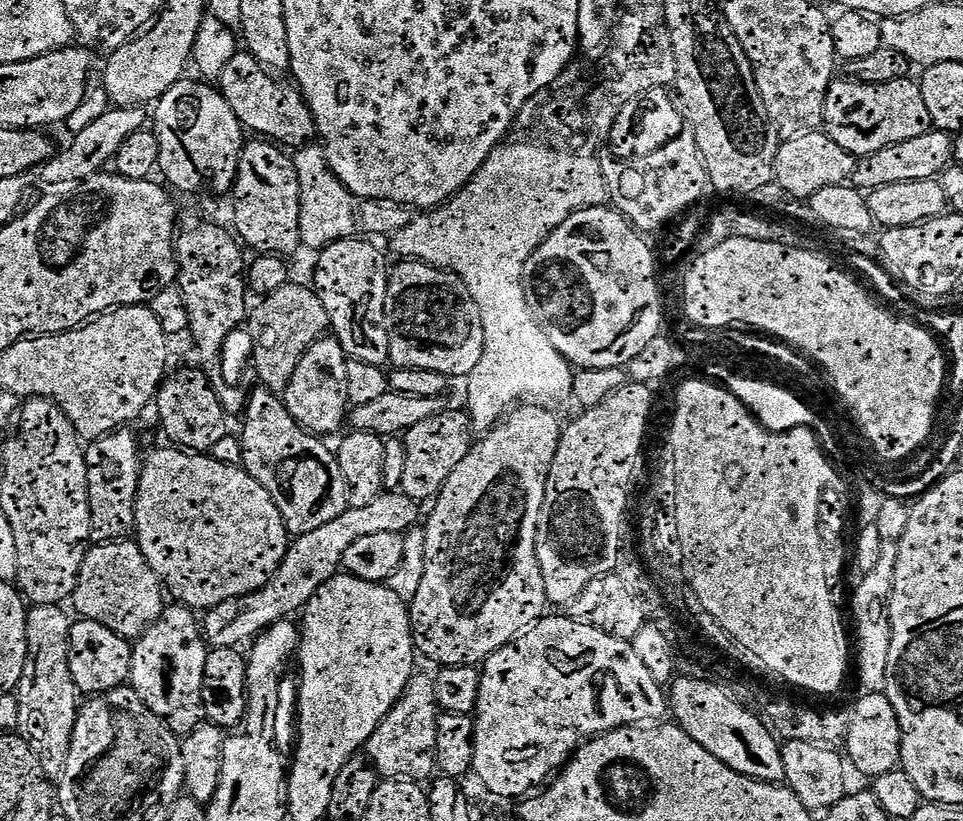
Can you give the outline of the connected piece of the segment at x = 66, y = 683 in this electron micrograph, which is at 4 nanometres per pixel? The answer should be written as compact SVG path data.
M35 605L28 614L27 640L34 651L34 682L21 681L16 688L19 704L18 728L29 740L31 749L42 762L48 779L60 776L60 768L73 749L72 738L80 722L80 689L72 676L69 658L72 656L73 619L57 605Z

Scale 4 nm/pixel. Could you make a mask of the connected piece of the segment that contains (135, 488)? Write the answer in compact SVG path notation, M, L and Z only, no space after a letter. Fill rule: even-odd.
M117 430L101 439L100 457L88 469L88 501L92 504L92 522L101 537L120 542L136 530L136 496L140 493L142 455L132 430Z

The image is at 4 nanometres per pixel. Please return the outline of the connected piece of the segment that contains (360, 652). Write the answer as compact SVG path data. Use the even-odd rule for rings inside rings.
M337 574L321 585L324 596L313 596L303 613L298 651L300 668L304 671L304 681L298 684L298 704L303 709L303 719L328 716L328 712L348 716L348 752L353 757L367 740L369 743L375 737L376 728L413 683L412 667L418 662L414 638L404 640L404 611L409 609L405 599L390 590L387 583L362 581L356 584L358 579L351 574ZM392 648L404 648L408 656L392 656L392 660L388 660Z

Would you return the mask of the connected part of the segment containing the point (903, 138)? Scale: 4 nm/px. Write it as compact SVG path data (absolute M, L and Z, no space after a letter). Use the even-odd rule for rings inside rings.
M836 78L829 87L822 128L842 150L859 158L898 142L910 142L910 138L933 131L934 125L915 79L861 84L855 79Z

